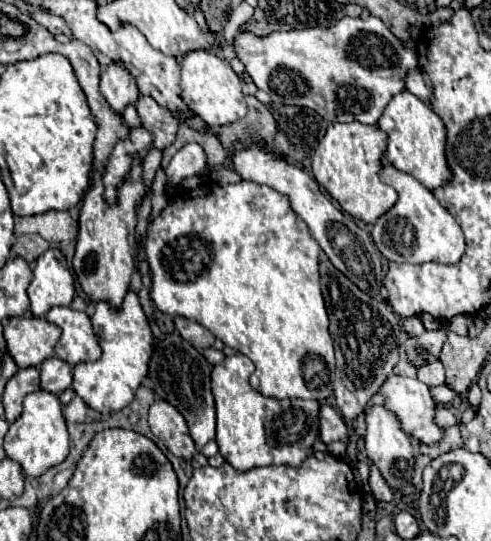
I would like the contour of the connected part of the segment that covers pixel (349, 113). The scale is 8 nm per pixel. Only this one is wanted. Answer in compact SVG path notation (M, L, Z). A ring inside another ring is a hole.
M375 16L361 18L341 18L331 28L305 28L291 32L273 32L265 38L253 36L249 32L239 32L235 36L237 58L245 64L249 76L257 88L265 90L275 104L305 106L321 114L327 122L361 122L377 124L389 100L405 90L405 76L411 68L417 68L417 52L413 60L413 48L407 48L399 38L395 38L389 28Z

